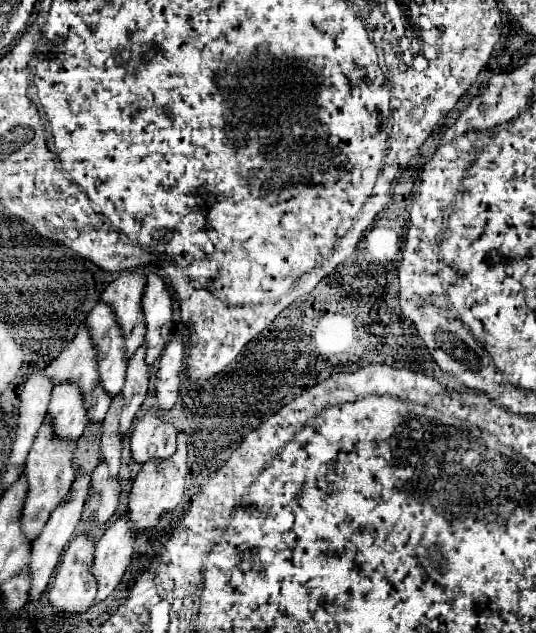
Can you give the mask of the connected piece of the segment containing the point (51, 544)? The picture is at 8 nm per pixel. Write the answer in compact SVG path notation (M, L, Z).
M77 470L75 474L75 480L73 480L73 486L69 490L69 494L65 496L65 500L61 500L61 504L51 512L49 520L45 522L41 534L37 536L37 540L33 542L33 554L31 554L31 590L29 590L29 600L39 600L41 592L47 588L49 580L51 580L51 574L63 554L63 550L67 548L67 544L71 542L71 538L75 536L75 530L79 528L79 522L81 522L81 512L83 512L83 506L85 506L85 500L89 496L89 490L91 490L91 472L85 472L85 470Z

